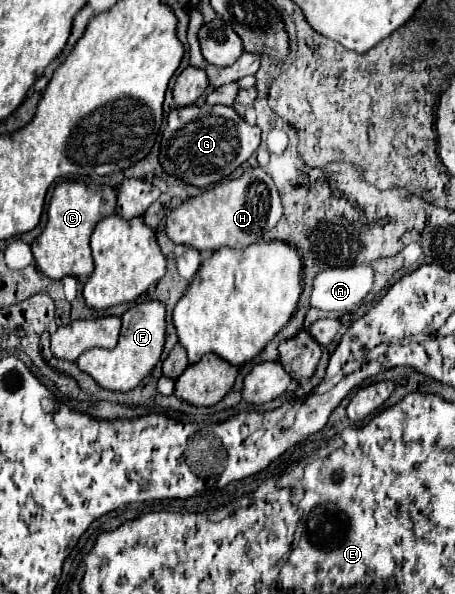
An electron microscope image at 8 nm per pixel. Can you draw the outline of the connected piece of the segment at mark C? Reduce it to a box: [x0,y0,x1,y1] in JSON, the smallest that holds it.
[31,182,115,280]

